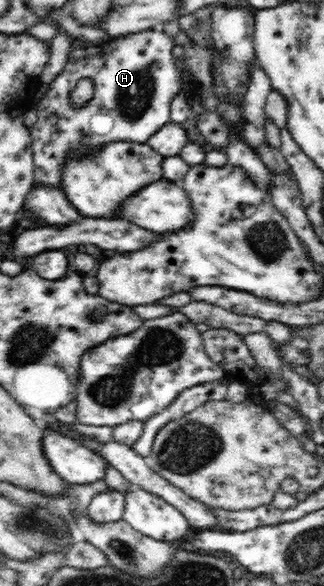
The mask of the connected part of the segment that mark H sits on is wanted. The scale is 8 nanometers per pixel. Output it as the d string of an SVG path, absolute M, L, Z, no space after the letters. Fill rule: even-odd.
M162 28L131 33L122 37L111 38L100 45L99 52L92 56L84 56L69 60L62 73L54 80L49 92L41 100L36 100L37 121L30 127L33 138L32 156L35 162L33 186L54 187L62 189L61 170L66 156L86 149L102 148L106 143L136 142L146 144L149 138L160 130L161 126L171 122L171 102L180 92L184 92L182 81L182 65L177 56L177 45L174 38ZM90 78L94 84L94 97L87 106L76 109L70 105L70 91L78 80Z

